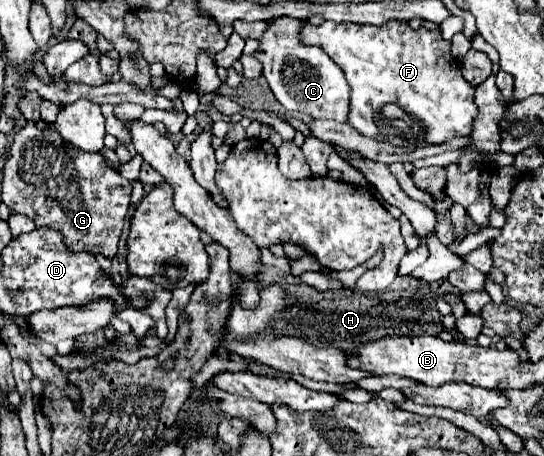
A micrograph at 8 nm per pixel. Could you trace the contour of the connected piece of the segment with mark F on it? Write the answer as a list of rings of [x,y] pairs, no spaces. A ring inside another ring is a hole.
[[[391,19],[379,27],[333,21],[313,25],[309,21],[303,21],[299,29],[299,41],[303,45],[321,47],[343,69],[345,79],[351,87],[347,123],[361,135],[401,147],[439,145],[455,135],[471,135],[473,119],[477,115],[477,105],[473,103],[475,87],[461,77],[457,59],[449,53],[451,43],[445,41],[437,29],[411,29],[407,21],[397,19]]]

